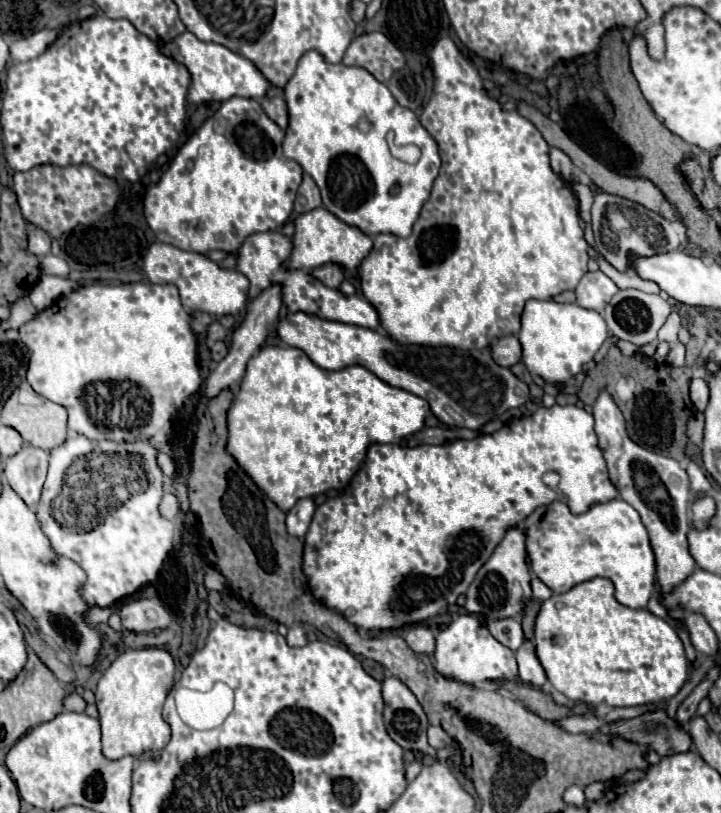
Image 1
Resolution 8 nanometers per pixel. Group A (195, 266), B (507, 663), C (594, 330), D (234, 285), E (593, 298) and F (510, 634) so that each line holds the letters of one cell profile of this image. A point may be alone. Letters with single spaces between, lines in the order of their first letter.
A D
B
C
E
F

